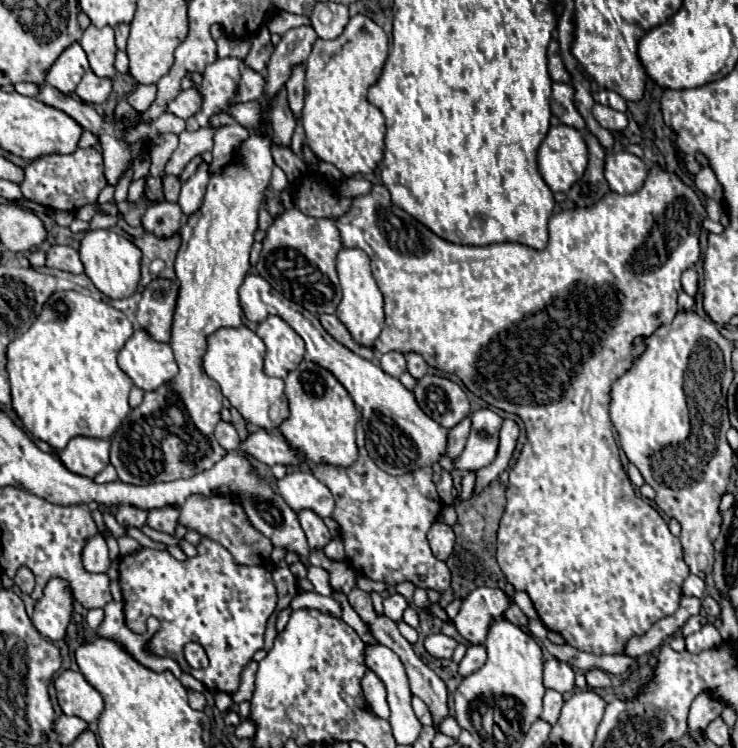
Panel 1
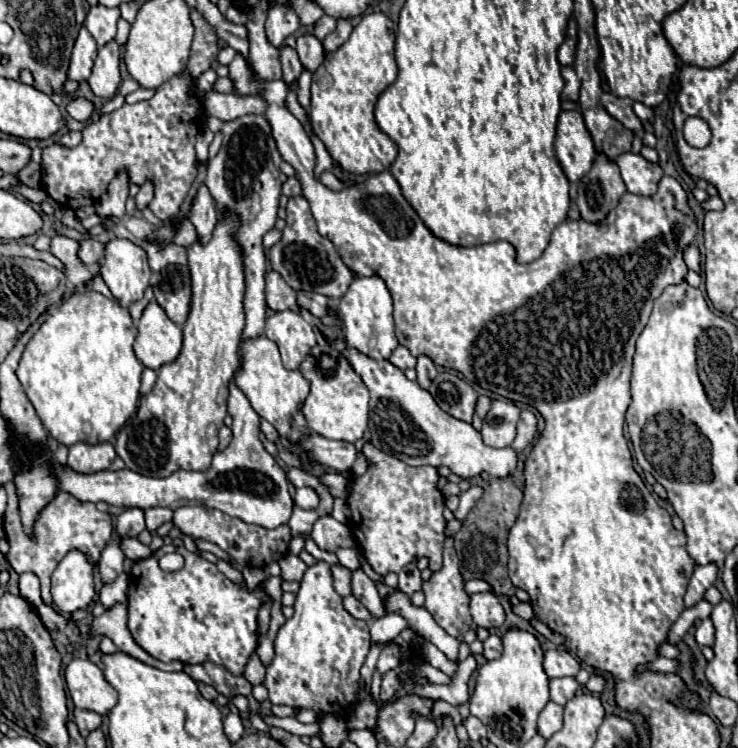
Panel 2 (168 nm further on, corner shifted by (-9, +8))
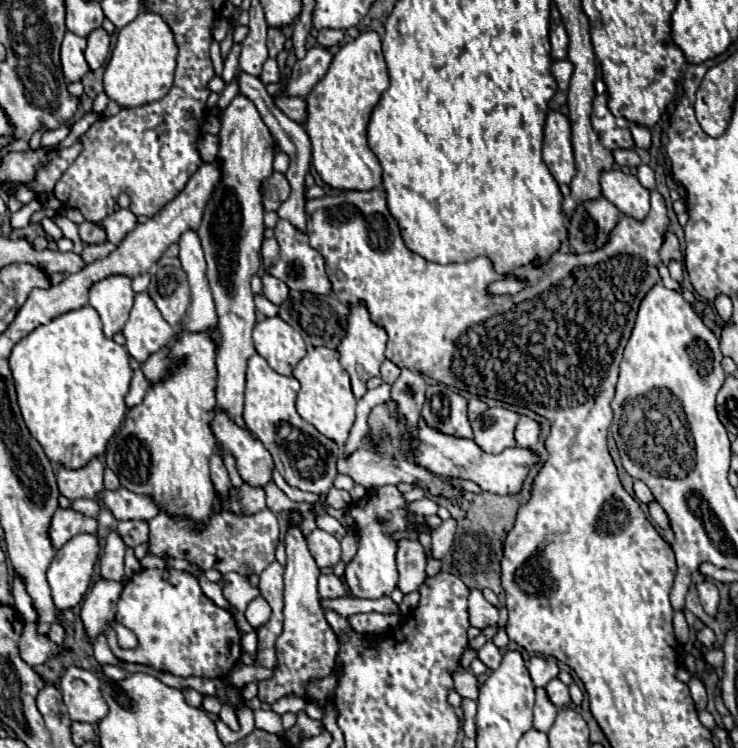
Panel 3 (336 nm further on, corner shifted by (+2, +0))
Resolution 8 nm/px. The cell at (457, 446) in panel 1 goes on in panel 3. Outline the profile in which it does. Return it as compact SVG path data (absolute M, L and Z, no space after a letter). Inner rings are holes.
M478 398L468 400L468 418L470 420L476 420L486 408L488 408L488 404L484 400L478 400Z

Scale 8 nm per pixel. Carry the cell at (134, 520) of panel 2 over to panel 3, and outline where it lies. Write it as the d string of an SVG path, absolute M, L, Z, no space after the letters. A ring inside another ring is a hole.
M110 532L106 546L104 546L104 554L100 558L100 578L114 580L114 582L122 580L122 576L124 576L124 552L126 552L126 546L120 540L118 532Z

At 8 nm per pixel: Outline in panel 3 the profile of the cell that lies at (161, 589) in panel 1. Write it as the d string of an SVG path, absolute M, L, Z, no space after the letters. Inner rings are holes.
M158 568L136 572L122 590L116 622L130 628L140 642L134 650L122 650L116 642L114 628L108 628L106 638L118 660L152 666L174 676L226 678L242 656L242 636L232 614L210 602L192 574L174 568L170 568L168 580L162 578L162 570Z

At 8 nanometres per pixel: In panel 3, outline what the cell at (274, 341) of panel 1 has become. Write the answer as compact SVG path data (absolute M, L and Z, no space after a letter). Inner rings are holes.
M278 316L266 318L254 326L254 346L270 368L284 376L290 376L294 366L306 356L302 336Z

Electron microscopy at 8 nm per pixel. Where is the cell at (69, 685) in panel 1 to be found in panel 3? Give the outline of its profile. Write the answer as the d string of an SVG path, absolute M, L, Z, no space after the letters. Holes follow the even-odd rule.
M70 666L60 678L60 690L70 720L96 724L108 714L108 706L100 692L100 680L92 672Z

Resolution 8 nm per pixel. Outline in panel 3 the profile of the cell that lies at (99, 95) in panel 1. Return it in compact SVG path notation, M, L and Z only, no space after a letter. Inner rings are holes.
M96 28L88 34L88 46L84 50L86 62L90 64L90 70L96 70L104 64L108 52L110 52L110 34L104 28Z

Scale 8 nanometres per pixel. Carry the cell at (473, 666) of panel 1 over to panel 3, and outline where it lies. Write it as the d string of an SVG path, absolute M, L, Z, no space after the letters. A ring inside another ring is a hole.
M486 642L480 650L478 650L478 658L490 668L490 670L496 670L502 662L502 652L500 648L494 646L494 642Z

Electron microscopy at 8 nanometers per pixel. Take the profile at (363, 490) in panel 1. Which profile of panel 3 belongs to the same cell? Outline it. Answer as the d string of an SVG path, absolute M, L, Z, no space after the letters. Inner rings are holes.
M396 486L378 488L374 492L368 492L362 500L350 504L348 512L356 520L356 524L358 524L356 534L360 536L360 548L358 548L356 556L348 562L346 574L344 574L344 584L348 586L352 596L356 596L356 598L382 598L382 596L390 596L392 590L396 588L396 582L398 582L396 560L394 560L396 542L384 534L396 532L396 530L406 530L408 520L406 520L404 504L406 504L406 500L396 490ZM378 518L386 518L388 524L380 526L376 522Z

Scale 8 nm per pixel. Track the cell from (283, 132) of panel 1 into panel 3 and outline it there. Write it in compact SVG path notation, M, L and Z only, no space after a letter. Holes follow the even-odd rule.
M268 26L268 52L270 52L270 58L276 58L276 54L284 48L284 42L286 42L286 36L284 36L282 28Z

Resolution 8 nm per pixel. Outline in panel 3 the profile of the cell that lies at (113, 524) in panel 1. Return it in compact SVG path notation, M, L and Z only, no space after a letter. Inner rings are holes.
M126 548L125 558L124 558L124 570L125 576L131 578L136 572L140 571L142 568L139 560L134 555L133 548Z

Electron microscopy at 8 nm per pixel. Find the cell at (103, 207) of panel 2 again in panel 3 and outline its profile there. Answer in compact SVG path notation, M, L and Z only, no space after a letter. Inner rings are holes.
M84 222L78 226L80 230L80 238L84 244L88 246L94 246L94 244L102 244L106 240L104 236L104 230L98 226L98 224L92 224L92 222Z

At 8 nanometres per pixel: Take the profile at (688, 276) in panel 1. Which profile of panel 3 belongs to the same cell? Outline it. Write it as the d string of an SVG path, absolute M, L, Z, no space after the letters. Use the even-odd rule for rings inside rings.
M666 230L666 234L664 234L664 242L662 242L662 248L660 248L660 258L662 258L664 264L668 264L670 260L682 260L680 244L678 244L678 238L672 230Z

